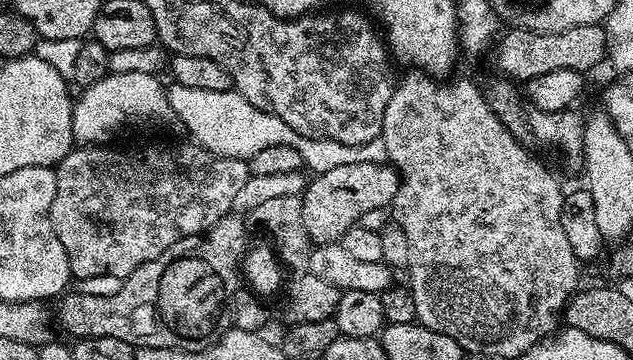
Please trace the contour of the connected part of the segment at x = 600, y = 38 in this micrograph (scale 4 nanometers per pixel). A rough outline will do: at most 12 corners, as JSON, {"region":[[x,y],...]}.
{"region":[[600,24],[561,32],[509,27],[499,75],[527,82],[550,70],[587,73],[610,52]]}

